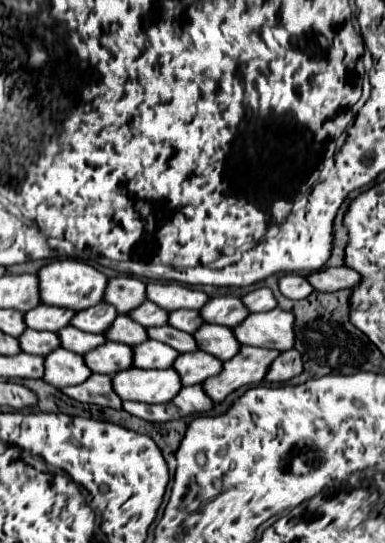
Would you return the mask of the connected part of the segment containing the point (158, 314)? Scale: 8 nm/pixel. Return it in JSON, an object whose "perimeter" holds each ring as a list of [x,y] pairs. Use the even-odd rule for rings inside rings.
{"perimeter":[[[151,301],[139,305],[139,309],[135,309],[135,313],[129,313],[129,317],[135,317],[135,321],[139,321],[143,327],[157,327],[169,323],[169,311],[161,309]]]}

